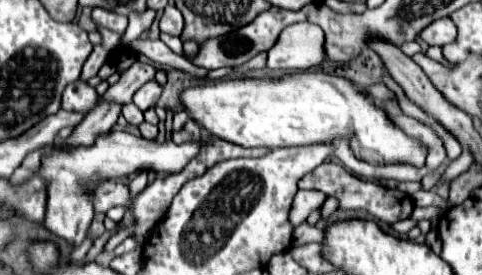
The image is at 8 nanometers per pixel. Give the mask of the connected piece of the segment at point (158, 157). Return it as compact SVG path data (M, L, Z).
M111 131L101 135L95 145L91 147L77 147L69 153L53 153L51 157L43 159L41 175L49 181L47 185L47 219L45 227L55 233L57 237L69 241L73 247L79 247L89 233L93 221L93 205L91 195L87 193L85 179L115 179L121 175L131 175L135 171L153 171L153 173L175 173L181 171L195 155L199 155L201 147L211 143L211 135L201 137L199 141L187 143L173 143L173 141L157 141L137 137L125 131Z

